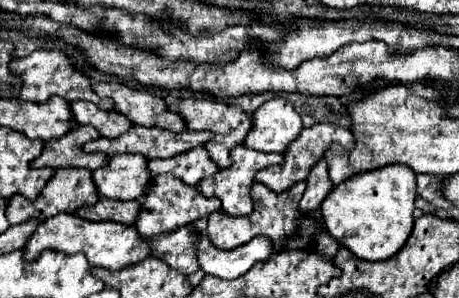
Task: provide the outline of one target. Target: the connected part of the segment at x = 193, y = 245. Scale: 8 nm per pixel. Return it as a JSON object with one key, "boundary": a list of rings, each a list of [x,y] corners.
{"boundary":[[[181,226],[165,236],[153,236],[153,256],[165,260],[179,272],[199,272],[201,266],[197,260],[197,240],[199,234],[189,226]]]}

